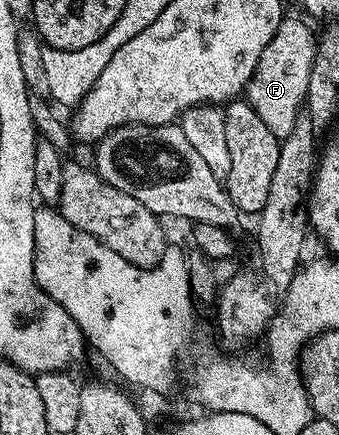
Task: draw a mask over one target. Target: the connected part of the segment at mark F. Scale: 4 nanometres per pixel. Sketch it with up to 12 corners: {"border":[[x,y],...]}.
{"border":[[285,17],[245,102],[281,141],[304,110],[317,35]]}

